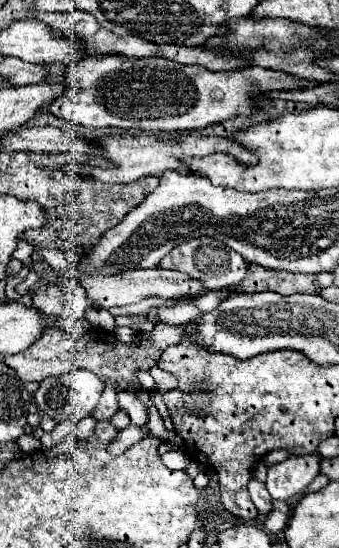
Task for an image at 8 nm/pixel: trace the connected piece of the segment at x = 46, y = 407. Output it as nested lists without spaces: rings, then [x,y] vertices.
[[[80,369],[80,371],[68,371],[68,373],[58,375],[58,377],[42,379],[34,397],[36,397],[38,409],[42,409],[46,415],[50,415],[56,423],[66,421],[66,419],[72,419],[74,423],[78,423],[80,419],[84,419],[92,413],[102,391],[104,391],[104,383],[100,381],[100,377],[92,371]]]

